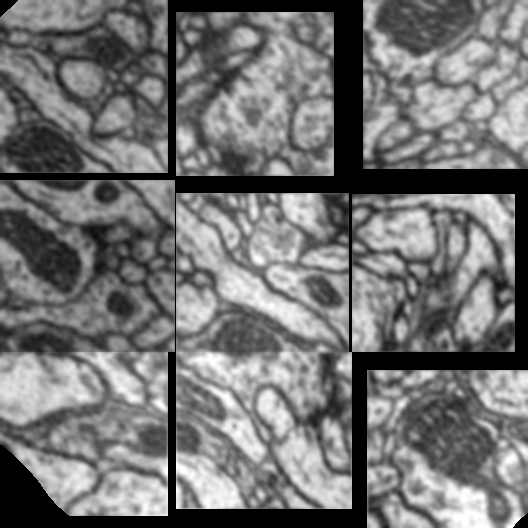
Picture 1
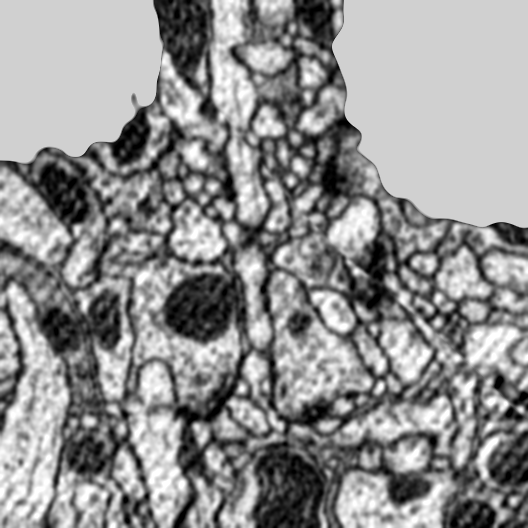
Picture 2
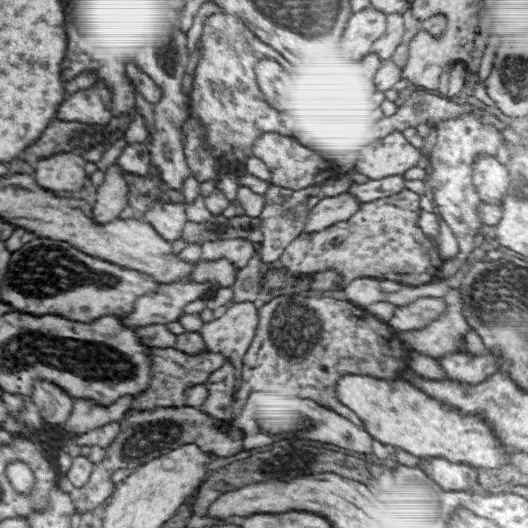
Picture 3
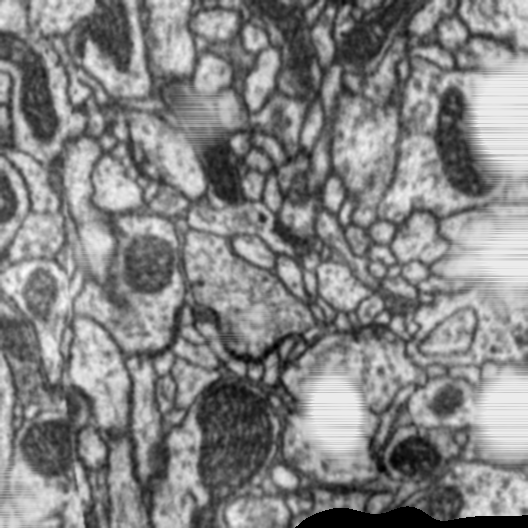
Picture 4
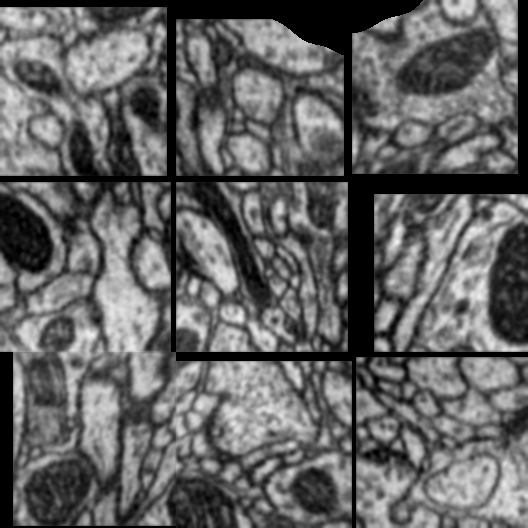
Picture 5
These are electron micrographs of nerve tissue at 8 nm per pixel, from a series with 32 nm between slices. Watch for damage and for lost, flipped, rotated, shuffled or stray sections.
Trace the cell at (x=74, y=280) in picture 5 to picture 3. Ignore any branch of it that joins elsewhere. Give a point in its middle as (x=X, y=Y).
(x=222, y=380)

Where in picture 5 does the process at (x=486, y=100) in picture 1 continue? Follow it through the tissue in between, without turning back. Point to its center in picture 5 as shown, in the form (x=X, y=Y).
(x=427, y=405)

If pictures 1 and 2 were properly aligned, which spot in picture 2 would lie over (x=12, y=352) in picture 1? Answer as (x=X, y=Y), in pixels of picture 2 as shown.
(x=31, y=186)

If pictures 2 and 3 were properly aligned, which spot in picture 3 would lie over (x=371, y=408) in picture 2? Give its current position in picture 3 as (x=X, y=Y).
(x=437, y=199)

